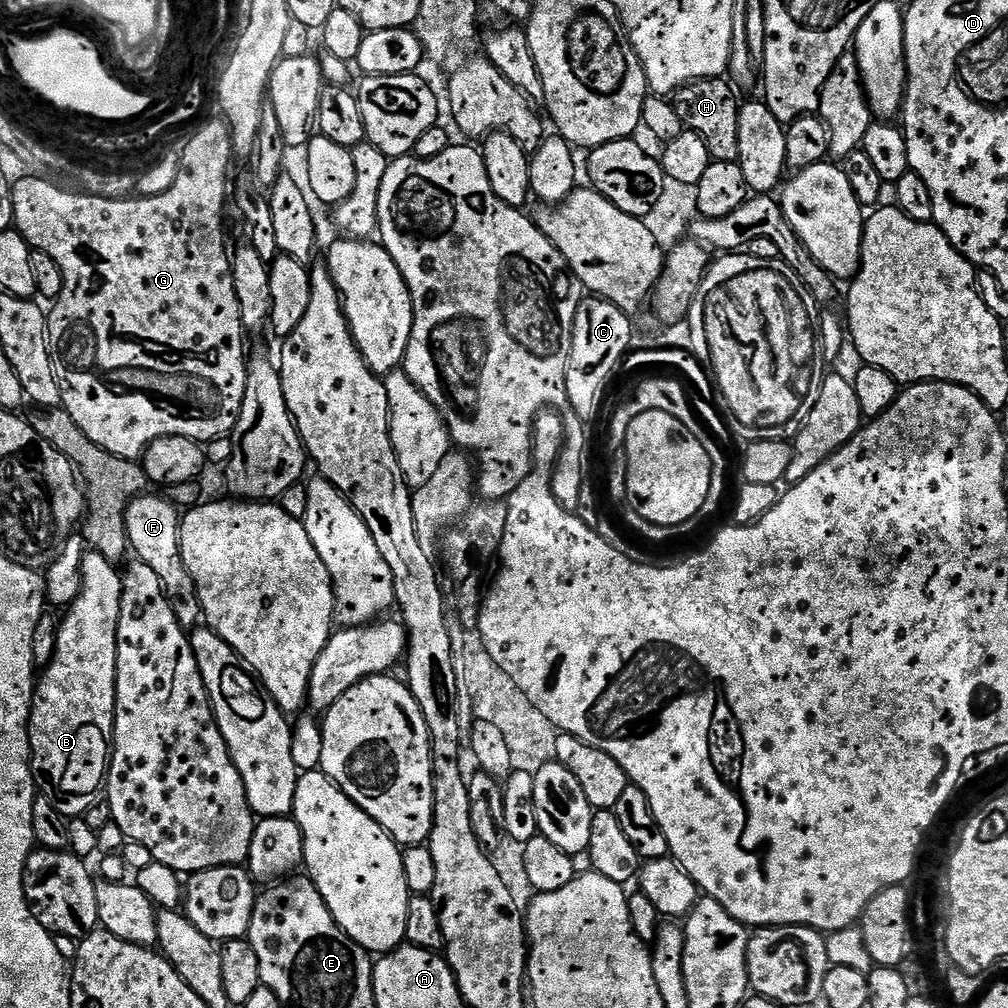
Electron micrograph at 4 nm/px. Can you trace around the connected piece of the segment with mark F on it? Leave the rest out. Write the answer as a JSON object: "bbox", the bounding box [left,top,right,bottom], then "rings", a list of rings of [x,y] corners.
{"bbox":[126,494,201,630],"rings":[[[145,494],[137,496],[130,502],[126,510],[126,534],[131,551],[135,559],[140,560],[158,578],[164,587],[164,593],[170,600],[170,610],[174,610],[174,618],[186,630],[191,630],[201,623],[200,599],[196,593],[194,578],[190,578],[190,570],[182,562],[182,550],[180,549],[180,521],[181,513],[176,513],[176,508],[168,500],[160,496]]]}

